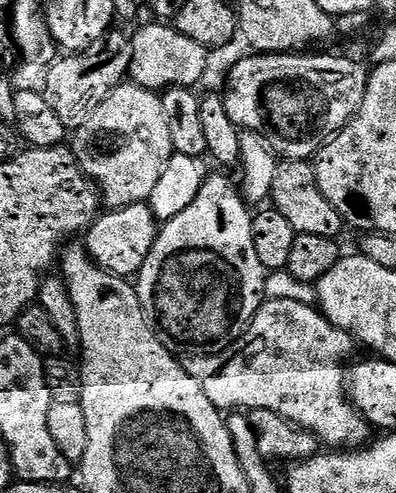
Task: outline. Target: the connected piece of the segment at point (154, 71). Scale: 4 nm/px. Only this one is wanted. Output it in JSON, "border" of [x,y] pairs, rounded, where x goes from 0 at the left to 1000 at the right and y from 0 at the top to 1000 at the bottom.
{"border":[[[414,45],[364,51],[331,71],[326,160],[384,185],[432,176],[492,176],[525,138],[528,103],[485,77],[470,77],[437,51]]]}

